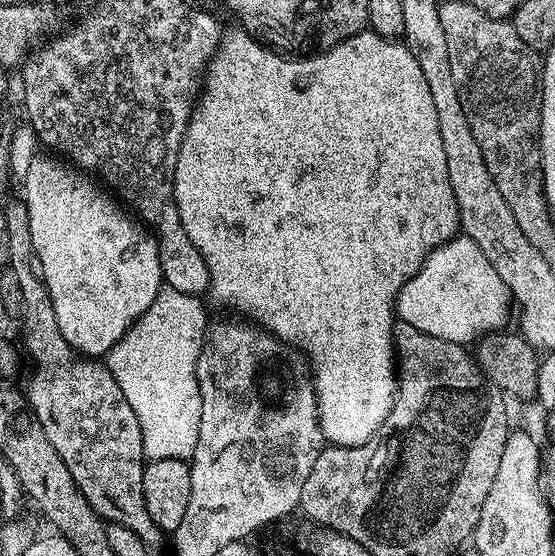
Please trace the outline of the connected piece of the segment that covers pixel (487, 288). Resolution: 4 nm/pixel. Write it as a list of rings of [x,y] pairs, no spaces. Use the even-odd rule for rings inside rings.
[[[458,233],[430,251],[421,267],[401,286],[395,315],[400,322],[431,333],[431,337],[469,345],[478,337],[506,326],[505,322],[511,319],[511,296],[483,249],[471,237]]]

